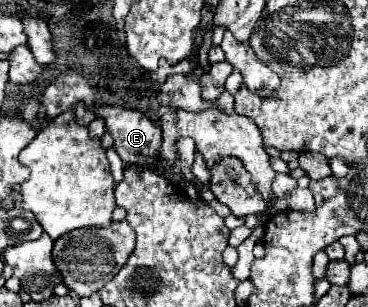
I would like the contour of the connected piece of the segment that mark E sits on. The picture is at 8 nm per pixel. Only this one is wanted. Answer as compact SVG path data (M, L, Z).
M103 105L97 109L97 115L105 119L105 125L115 139L115 151L125 163L147 167L159 163L157 147L161 147L161 127L145 113Z

